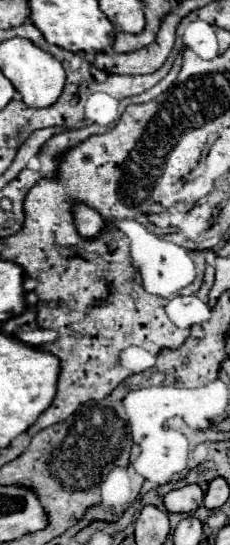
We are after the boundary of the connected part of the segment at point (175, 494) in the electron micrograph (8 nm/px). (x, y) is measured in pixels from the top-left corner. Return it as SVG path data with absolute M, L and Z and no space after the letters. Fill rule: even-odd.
M187 485L165 495L165 507L169 513L193 513L203 505L203 491L199 485Z

